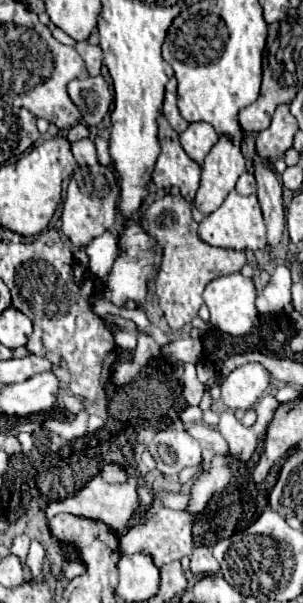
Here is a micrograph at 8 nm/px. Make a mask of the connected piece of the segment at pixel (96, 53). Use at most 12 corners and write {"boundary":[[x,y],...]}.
{"boundary":[[88,42],[74,48],[84,58],[88,74],[98,76],[102,50]]}

